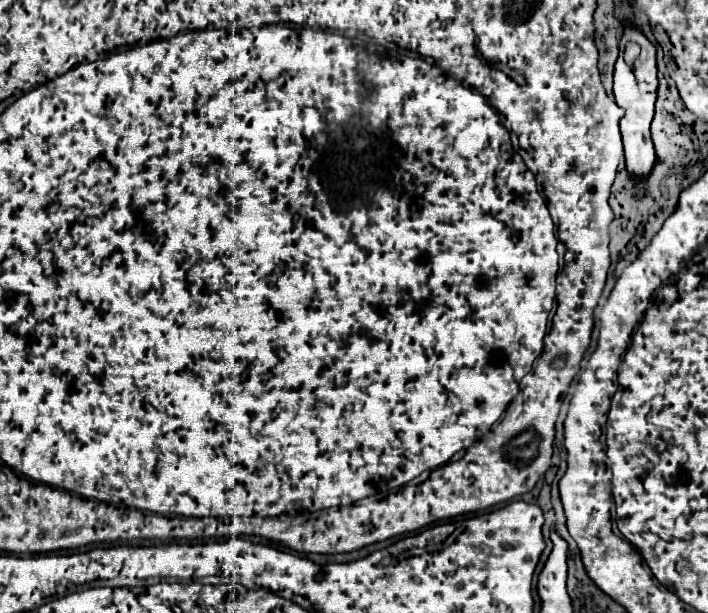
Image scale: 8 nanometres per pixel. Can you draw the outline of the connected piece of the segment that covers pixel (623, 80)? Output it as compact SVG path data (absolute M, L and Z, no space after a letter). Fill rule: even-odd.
M624 23L620 49L624 49L628 41L636 41L642 47L642 51L632 65L628 65L622 57L618 57L616 71L614 71L614 97L616 97L616 105L624 109L624 117L620 119L620 129L622 129L622 141L626 151L626 167L632 175L648 175L654 167L654 157L656 157L650 139L650 123L654 117L654 103L656 103L656 89L658 89L656 47L646 39L646 35L640 29Z

